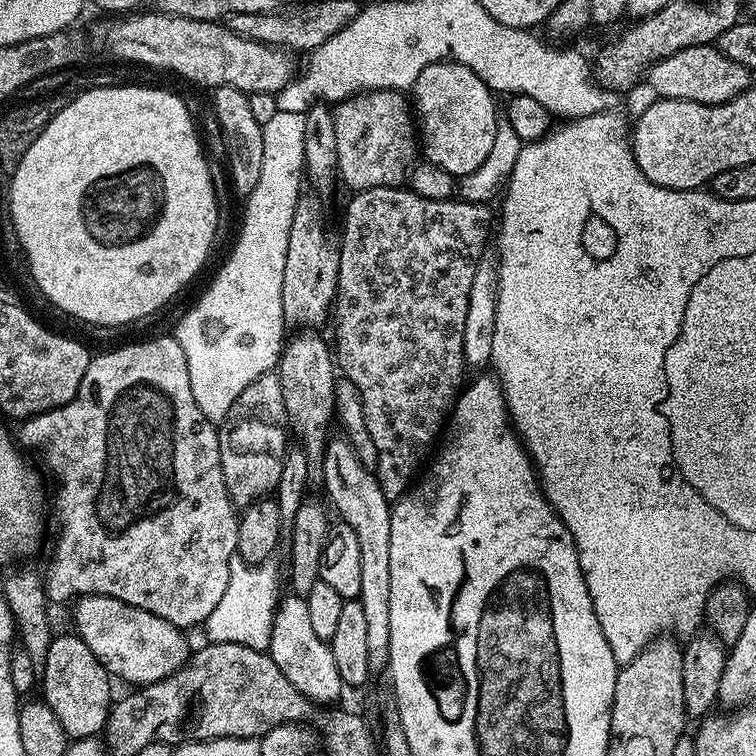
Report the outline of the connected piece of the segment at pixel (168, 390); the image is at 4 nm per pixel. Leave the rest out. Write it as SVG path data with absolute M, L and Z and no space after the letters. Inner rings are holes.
M175 335L156 336L153 340L140 340L137 344L124 344L101 356L93 355L77 393L68 402L48 412L31 416L19 426L19 447L24 450L33 448L40 452L57 484L56 541L52 544L52 557L49 558L48 565L42 568L47 599L56 605L63 600L71 601L82 596L109 596L130 606L138 606L150 614L158 614L158 618L166 618L166 622L181 630L189 630L195 624L196 627L203 625L210 610L214 610L214 606L218 606L218 601L222 599L222 594L226 594L226 586L230 582L230 558L236 555L238 546L240 518L238 509L226 490L226 478L222 478L217 425L208 420L206 414L198 410L198 402L194 402L194 390L190 390L190 370L186 370L186 354L182 354L182 346L176 341Z

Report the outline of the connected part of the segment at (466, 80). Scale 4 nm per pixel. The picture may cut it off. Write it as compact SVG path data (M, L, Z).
M442 60L439 64L426 66L426 70L422 70L422 74L418 74L410 92L414 97L414 116L418 121L418 140L422 145L423 159L427 163L446 170L454 178L468 176L478 169L478 166L485 161L490 146L494 143L495 126L498 119L497 97L492 89L486 86L486 82L482 82L482 78L478 78L478 74L474 74L474 70L461 64L455 64L452 60Z

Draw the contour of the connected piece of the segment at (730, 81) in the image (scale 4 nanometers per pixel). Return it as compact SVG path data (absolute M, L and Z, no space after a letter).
M712 44L690 46L662 58L652 65L646 73L646 82L656 91L657 97L665 100L689 100L703 104L725 104L743 92L747 92L753 83L753 73L738 62L731 61L726 54Z

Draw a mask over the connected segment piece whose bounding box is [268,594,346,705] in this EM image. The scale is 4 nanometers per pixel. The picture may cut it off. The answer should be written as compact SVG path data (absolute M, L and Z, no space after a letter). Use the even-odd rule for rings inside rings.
M288 594L276 605L268 652L274 658L278 670L282 670L282 674L286 674L286 678L294 682L294 686L298 686L301 694L317 705L328 704L339 698L340 691L345 691L346 685L342 678L338 678L338 666L334 663L332 645L329 641L318 638L318 633L310 622L304 597Z

